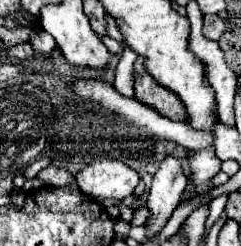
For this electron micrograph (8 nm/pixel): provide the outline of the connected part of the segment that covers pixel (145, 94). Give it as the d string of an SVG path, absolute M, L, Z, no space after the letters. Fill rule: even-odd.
M139 56L135 62L135 98L141 98L141 102L147 102L147 106L161 110L161 114L169 118L175 118L181 122L189 120L189 114L181 98L169 88L161 86L155 78L151 78L151 74L147 74L143 56Z

